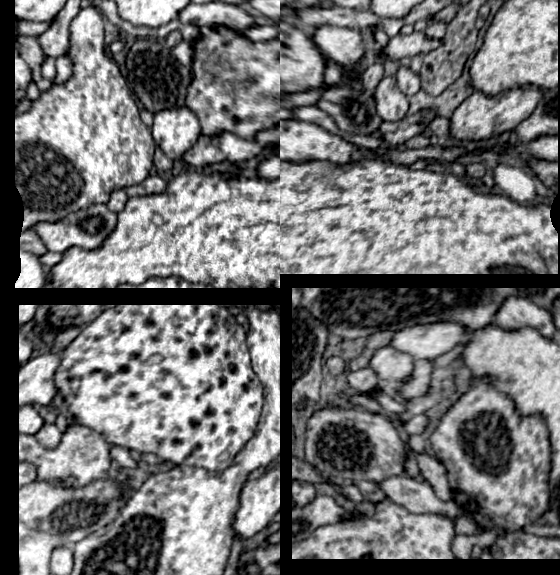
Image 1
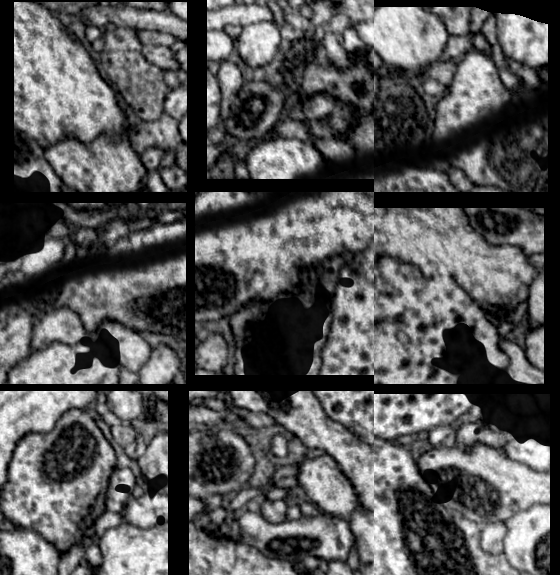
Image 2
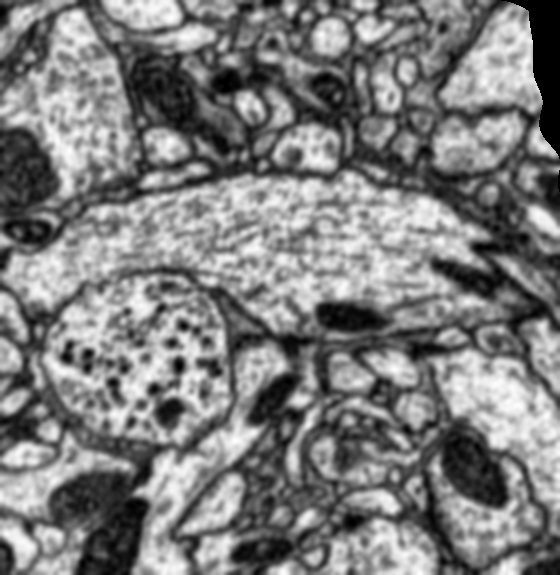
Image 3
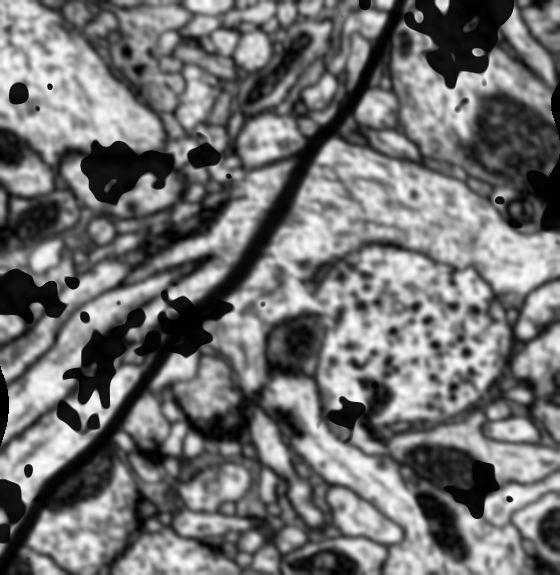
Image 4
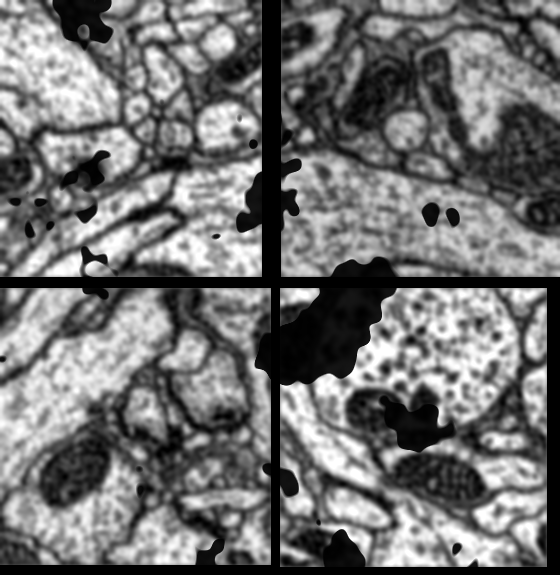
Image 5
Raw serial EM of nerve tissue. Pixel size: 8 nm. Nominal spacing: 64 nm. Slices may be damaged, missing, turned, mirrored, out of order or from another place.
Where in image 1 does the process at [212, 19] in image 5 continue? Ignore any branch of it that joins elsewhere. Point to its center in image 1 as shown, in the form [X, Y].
[416, 44]

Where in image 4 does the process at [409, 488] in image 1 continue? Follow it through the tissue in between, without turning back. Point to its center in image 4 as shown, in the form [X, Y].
[187, 524]

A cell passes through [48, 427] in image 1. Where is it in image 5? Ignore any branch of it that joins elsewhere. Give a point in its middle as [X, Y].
[509, 421]

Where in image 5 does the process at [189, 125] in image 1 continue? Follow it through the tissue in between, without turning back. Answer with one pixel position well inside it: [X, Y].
[407, 130]

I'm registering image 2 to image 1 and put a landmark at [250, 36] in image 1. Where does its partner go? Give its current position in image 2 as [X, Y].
[337, 45]

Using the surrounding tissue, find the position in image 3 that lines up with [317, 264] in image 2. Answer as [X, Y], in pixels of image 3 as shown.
[243, 297]

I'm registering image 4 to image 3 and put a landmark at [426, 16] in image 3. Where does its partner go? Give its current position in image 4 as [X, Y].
[149, 28]

